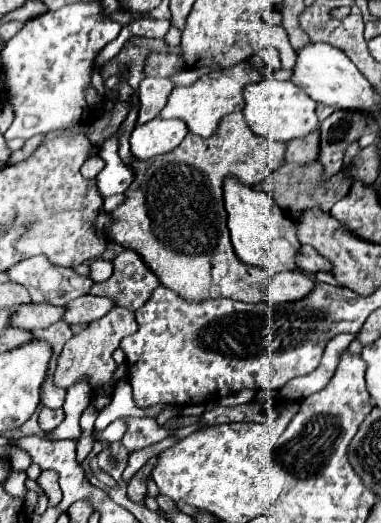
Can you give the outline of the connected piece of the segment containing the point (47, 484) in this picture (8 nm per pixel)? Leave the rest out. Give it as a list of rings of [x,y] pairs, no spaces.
[[[41,471],[41,475],[37,477],[37,485],[47,495],[49,507],[55,507],[61,501],[61,495],[57,493],[57,483],[59,483],[59,475],[55,471]]]

